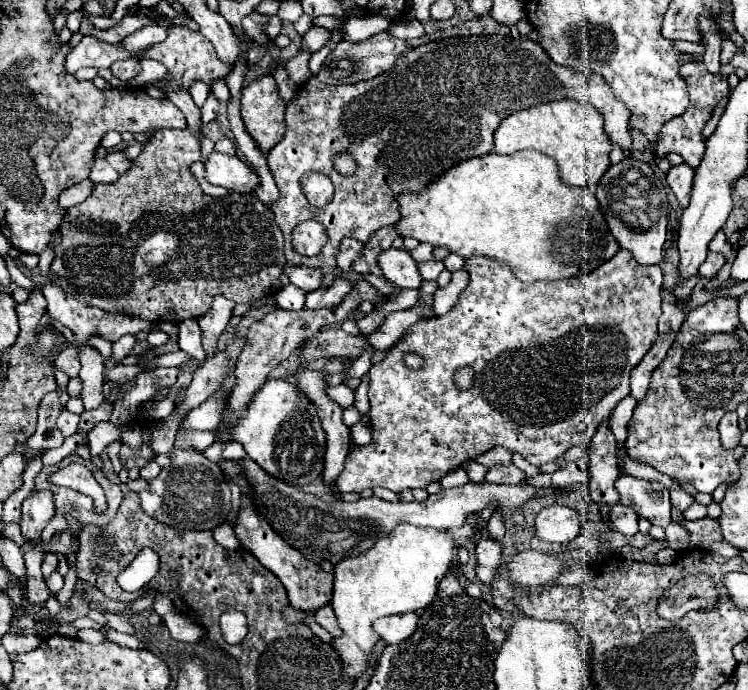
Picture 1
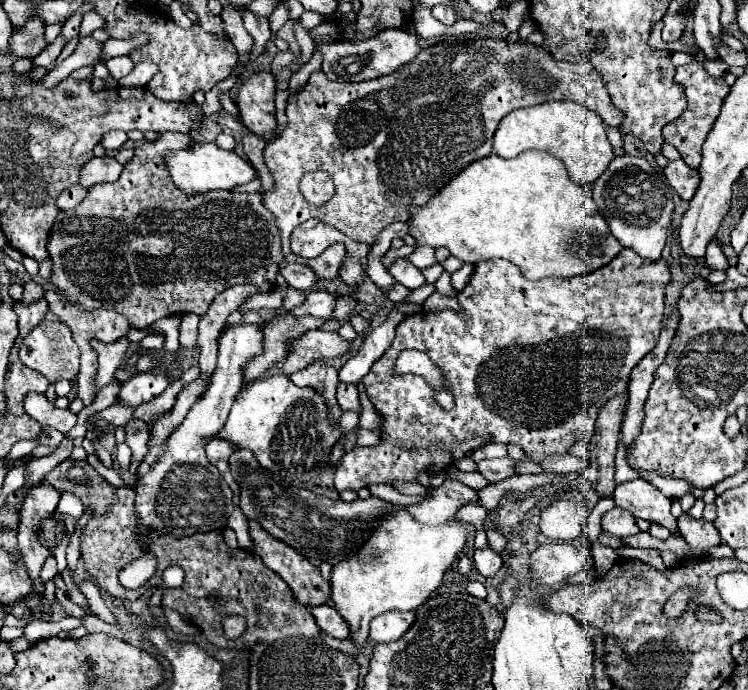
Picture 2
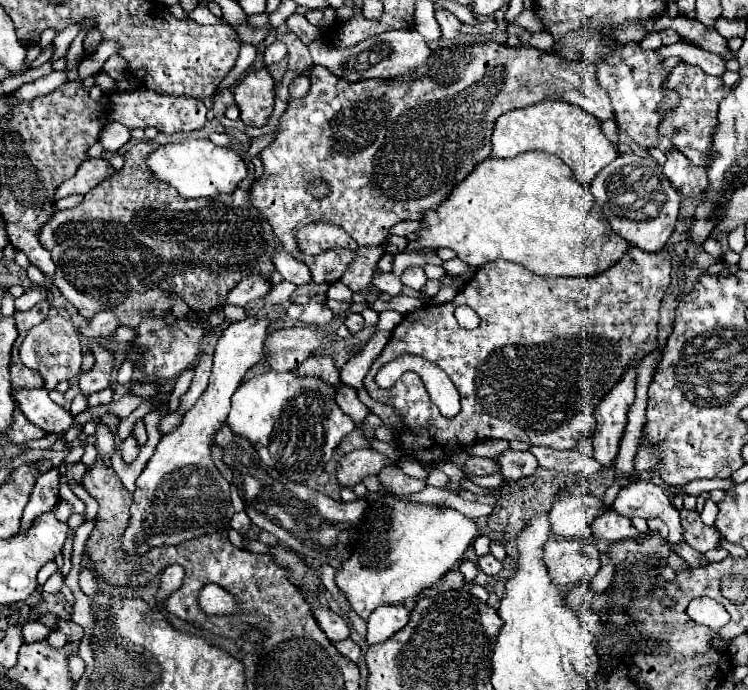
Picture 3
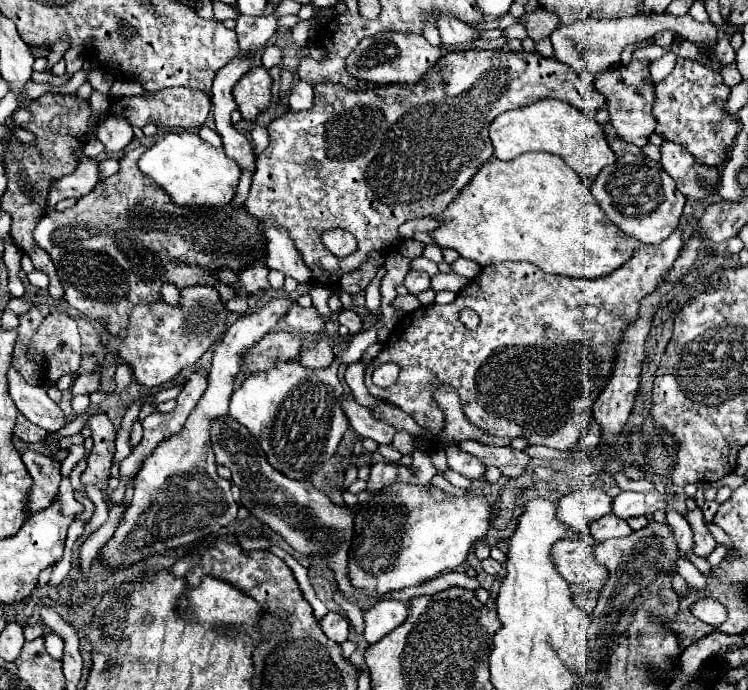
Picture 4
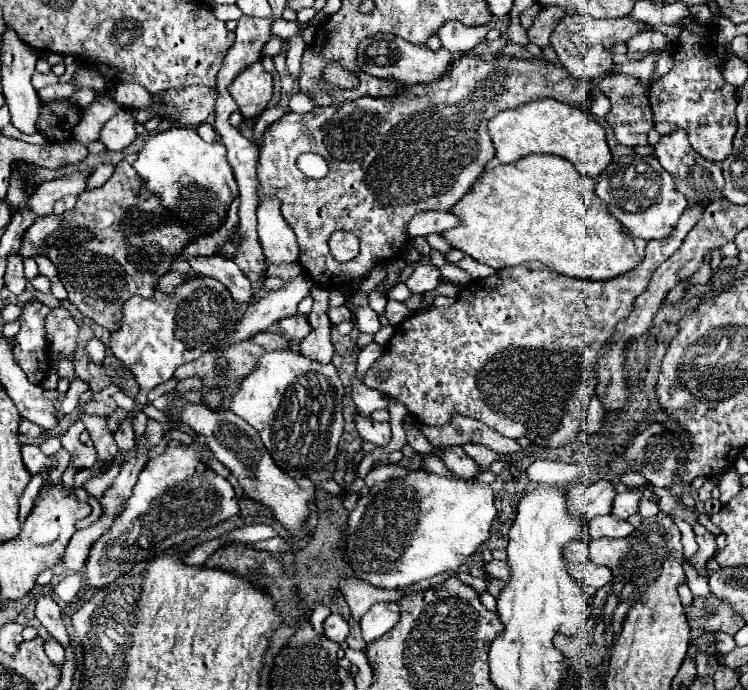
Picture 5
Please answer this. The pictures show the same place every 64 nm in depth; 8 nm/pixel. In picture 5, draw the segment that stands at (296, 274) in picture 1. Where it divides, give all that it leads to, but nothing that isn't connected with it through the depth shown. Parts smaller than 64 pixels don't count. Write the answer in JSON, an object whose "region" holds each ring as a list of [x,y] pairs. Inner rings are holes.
{"region":[[[266,200],[256,210],[258,214],[258,238],[268,264],[298,264],[298,244],[292,228],[280,216],[278,200]]]}

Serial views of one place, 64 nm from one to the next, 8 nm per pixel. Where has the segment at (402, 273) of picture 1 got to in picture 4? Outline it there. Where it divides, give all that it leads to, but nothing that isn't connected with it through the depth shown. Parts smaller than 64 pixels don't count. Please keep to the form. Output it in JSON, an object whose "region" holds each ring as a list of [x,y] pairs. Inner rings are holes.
{"region":[[[410,270],[404,278],[404,286],[408,288],[410,294],[418,294],[422,290],[430,288],[430,276],[426,272],[418,272],[418,270]]]}

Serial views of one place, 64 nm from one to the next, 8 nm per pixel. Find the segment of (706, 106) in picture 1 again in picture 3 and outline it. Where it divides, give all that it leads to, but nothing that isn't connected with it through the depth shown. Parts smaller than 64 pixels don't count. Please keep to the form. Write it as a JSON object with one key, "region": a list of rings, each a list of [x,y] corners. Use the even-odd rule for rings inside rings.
{"region":[[[680,62],[668,76],[666,84],[666,92],[678,92],[680,94],[680,104],[670,110],[670,108],[662,108],[662,112],[666,114],[658,132],[662,136],[668,136],[674,144],[676,150],[680,150],[694,166],[706,166],[706,152],[710,148],[710,132],[714,132],[714,124],[718,124],[718,104],[722,98],[728,96],[730,88],[724,86],[722,78],[716,76],[708,76],[704,74],[702,68],[690,66],[686,62]]]}

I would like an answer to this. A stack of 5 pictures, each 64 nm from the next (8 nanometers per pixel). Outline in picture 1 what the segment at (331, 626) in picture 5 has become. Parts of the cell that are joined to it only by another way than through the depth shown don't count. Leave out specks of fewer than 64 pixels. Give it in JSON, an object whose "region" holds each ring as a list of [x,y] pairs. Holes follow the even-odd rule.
{"region":[[[330,604],[318,608],[318,610],[314,612],[314,616],[316,616],[316,622],[318,622],[322,628],[326,628],[334,638],[340,636],[340,628],[338,628],[338,622],[336,622],[336,616],[334,616]]]}

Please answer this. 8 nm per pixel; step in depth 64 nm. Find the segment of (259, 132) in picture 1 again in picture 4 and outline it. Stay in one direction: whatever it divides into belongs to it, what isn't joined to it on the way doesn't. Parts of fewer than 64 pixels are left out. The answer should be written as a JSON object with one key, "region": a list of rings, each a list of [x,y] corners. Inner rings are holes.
{"region":[[[264,66],[248,70],[232,88],[232,96],[246,122],[254,122],[272,106],[272,76]]]}

